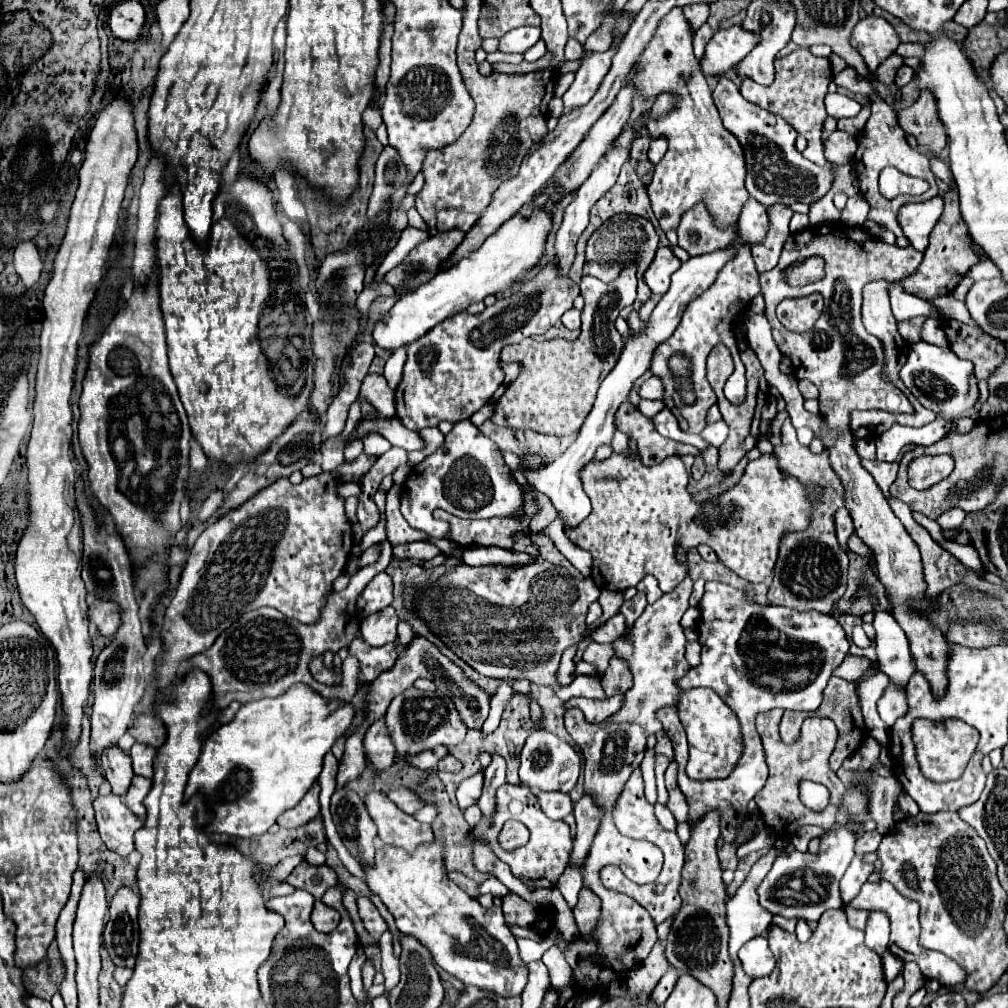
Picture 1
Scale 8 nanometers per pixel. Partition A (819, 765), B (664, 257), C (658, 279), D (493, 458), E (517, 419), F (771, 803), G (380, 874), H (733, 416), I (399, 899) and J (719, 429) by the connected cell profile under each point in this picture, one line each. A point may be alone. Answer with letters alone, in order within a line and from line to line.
A F
B C
D
E
G I
H
J

